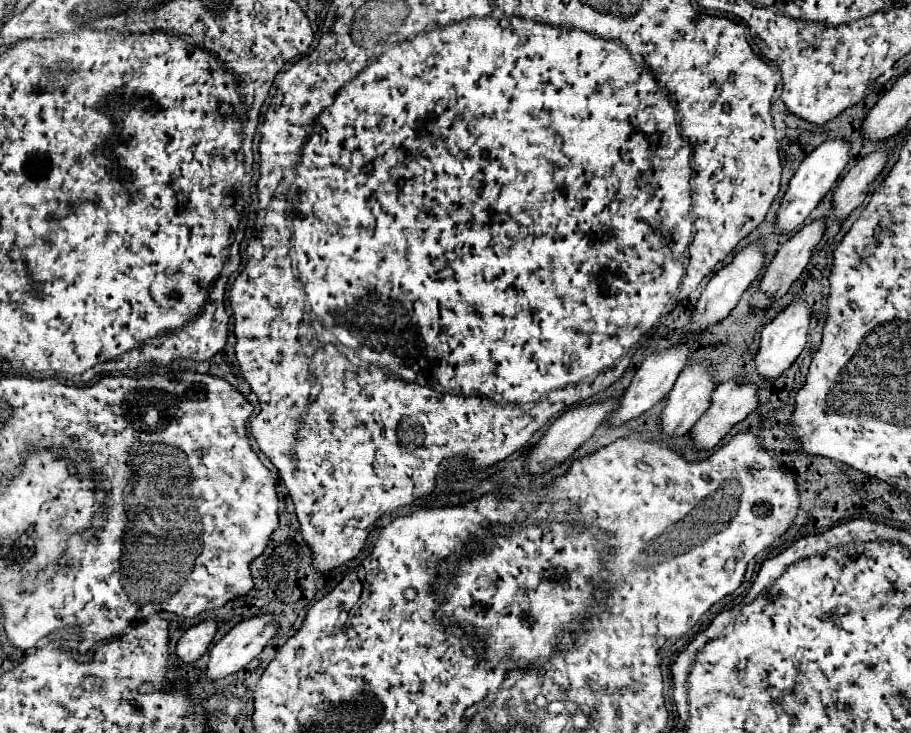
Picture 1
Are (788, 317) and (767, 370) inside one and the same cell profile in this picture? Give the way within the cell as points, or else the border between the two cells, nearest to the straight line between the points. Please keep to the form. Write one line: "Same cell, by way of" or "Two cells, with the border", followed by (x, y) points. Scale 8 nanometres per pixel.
Same cell, by way of (776, 345)

